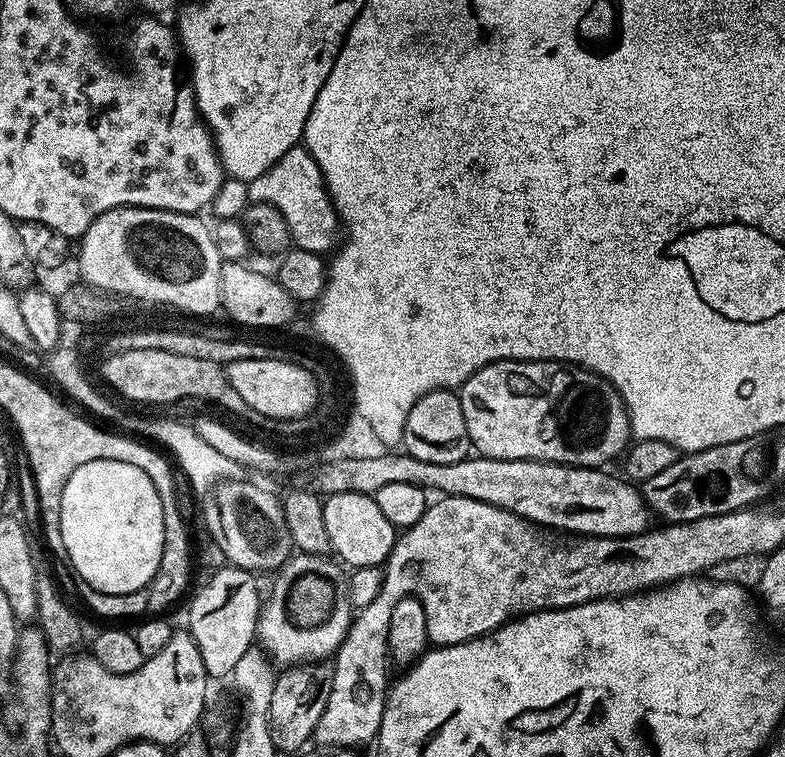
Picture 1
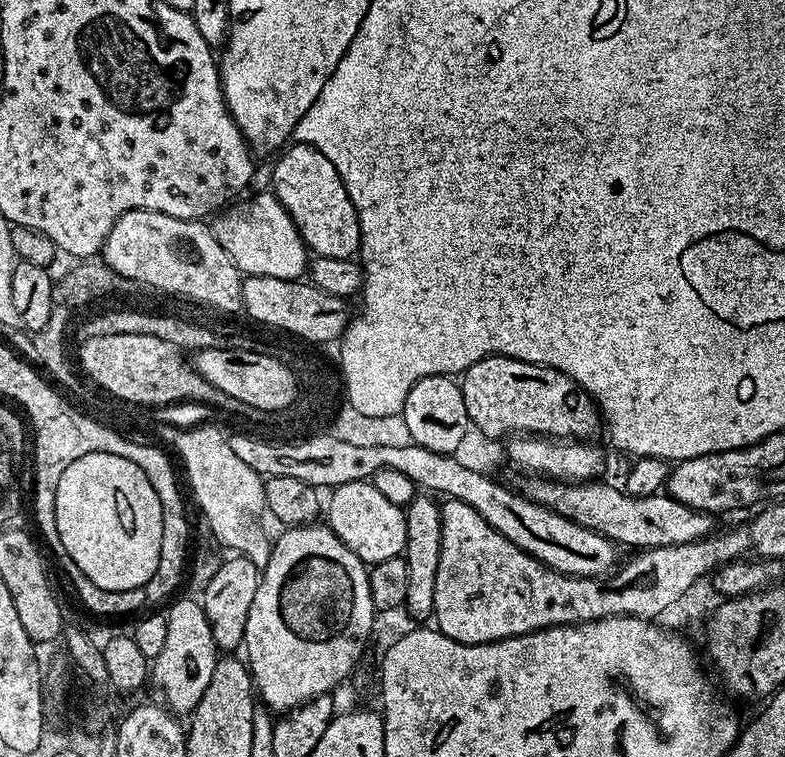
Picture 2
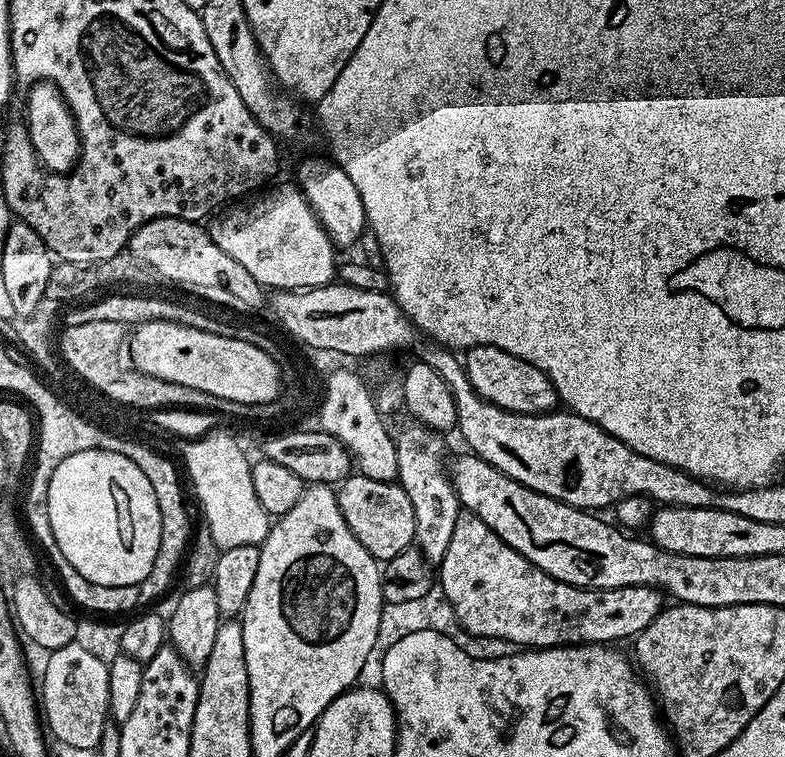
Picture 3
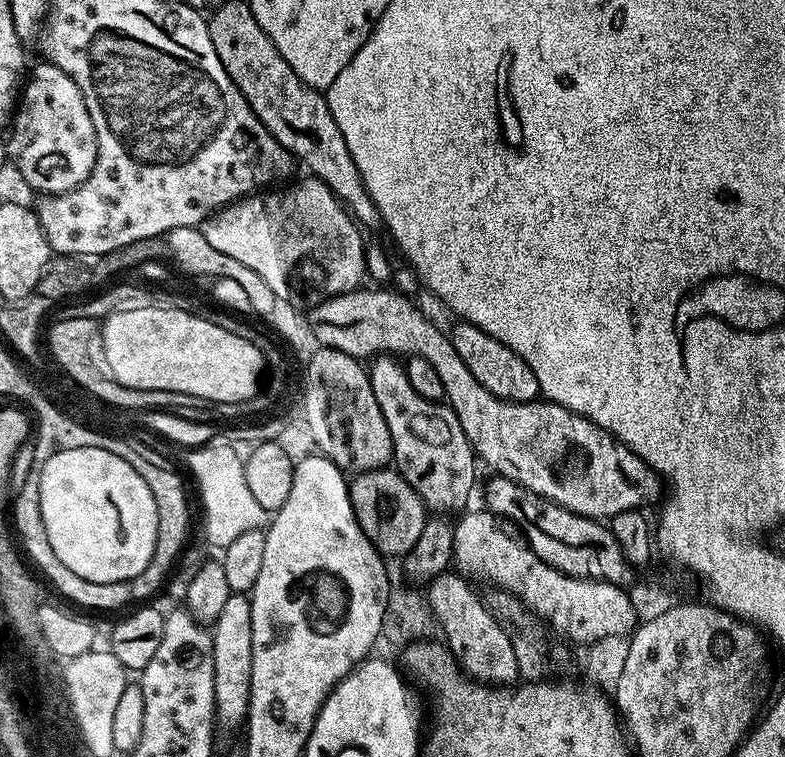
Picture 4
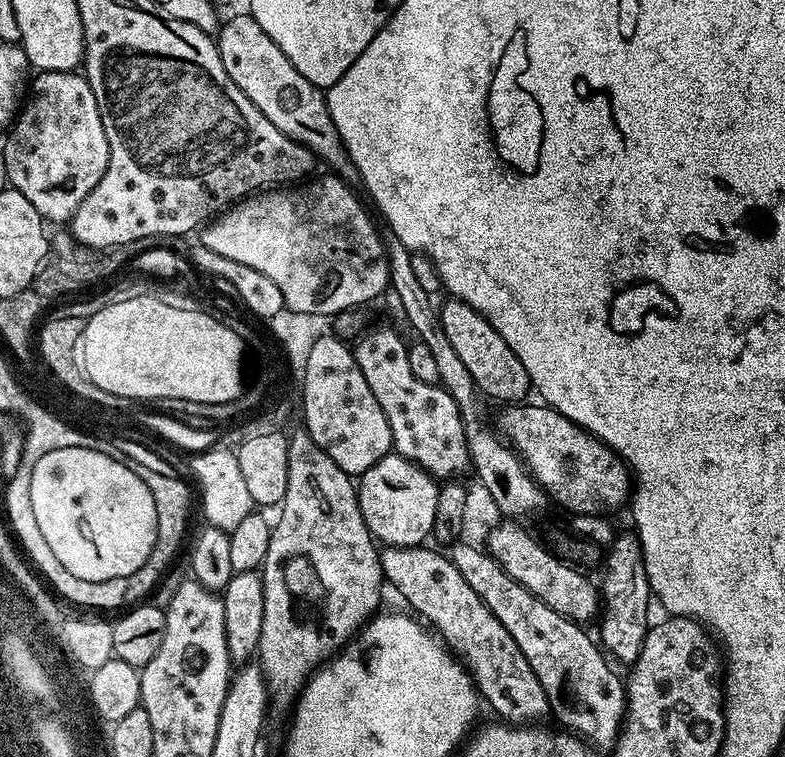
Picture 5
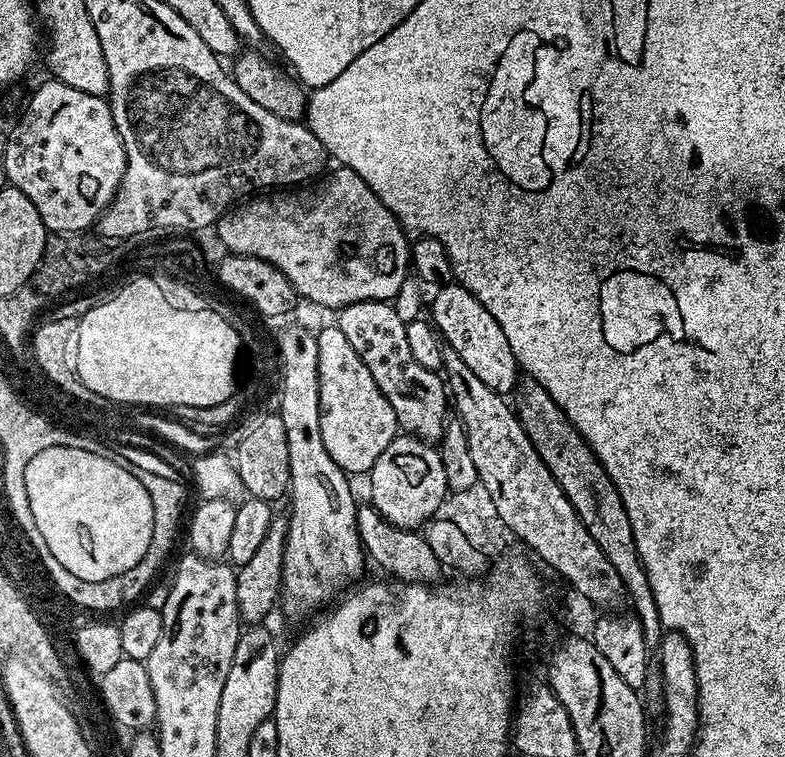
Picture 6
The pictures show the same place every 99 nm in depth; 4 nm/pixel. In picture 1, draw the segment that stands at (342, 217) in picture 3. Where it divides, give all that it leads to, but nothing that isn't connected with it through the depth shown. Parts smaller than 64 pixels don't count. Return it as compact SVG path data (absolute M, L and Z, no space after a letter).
M304 145L291 147L266 174L247 183L249 205L265 202L278 209L289 228L293 247L325 255L332 246L337 245L342 225L329 198L321 167Z

